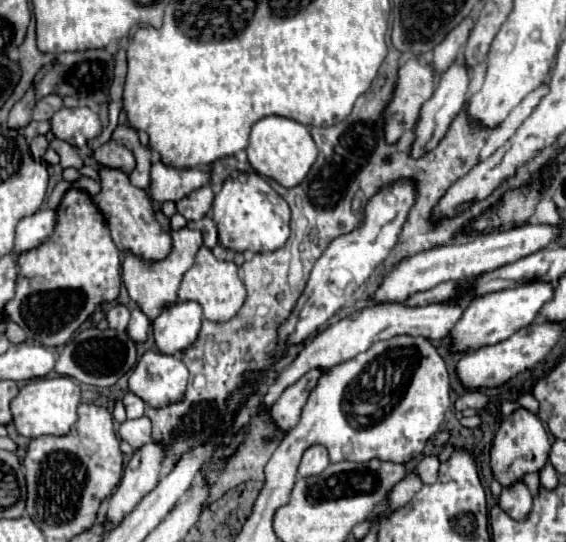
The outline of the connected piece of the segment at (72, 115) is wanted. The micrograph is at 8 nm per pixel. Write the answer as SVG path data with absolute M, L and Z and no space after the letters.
M87 106L61 108L51 118L51 132L75 147L82 147L101 134L101 120Z

